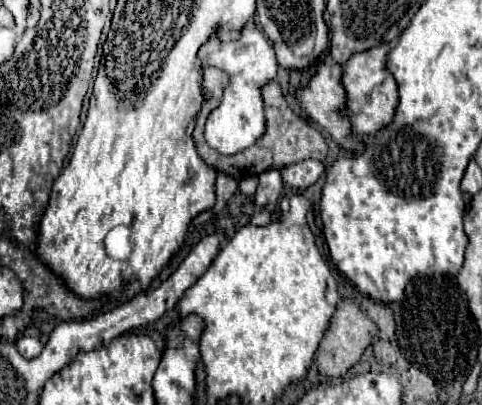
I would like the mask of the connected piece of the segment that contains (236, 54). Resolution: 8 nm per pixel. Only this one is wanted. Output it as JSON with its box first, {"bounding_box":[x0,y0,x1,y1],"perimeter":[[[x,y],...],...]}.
{"bounding_box":[199,24,277,154],"perimeter":[[[247,24],[241,30],[241,38],[235,42],[221,42],[211,38],[199,50],[203,66],[217,66],[229,74],[231,84],[224,90],[222,101],[217,110],[213,110],[205,124],[207,144],[213,146],[219,154],[235,154],[251,144],[265,132],[263,106],[261,106],[261,86],[277,76],[277,58],[273,46],[267,42],[261,30],[255,24]]]}

